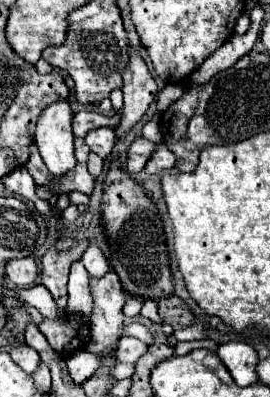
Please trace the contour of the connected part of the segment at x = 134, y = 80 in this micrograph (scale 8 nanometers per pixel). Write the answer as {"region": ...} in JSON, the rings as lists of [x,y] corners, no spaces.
{"region":[[[129,45],[129,63],[127,63],[127,69],[123,71],[121,89],[123,89],[125,105],[123,105],[121,123],[117,127],[119,137],[123,137],[143,117],[149,103],[157,95],[157,85],[155,85],[153,77],[149,75],[149,69],[147,69],[143,57],[139,55],[139,49],[131,47],[131,45]]]}

